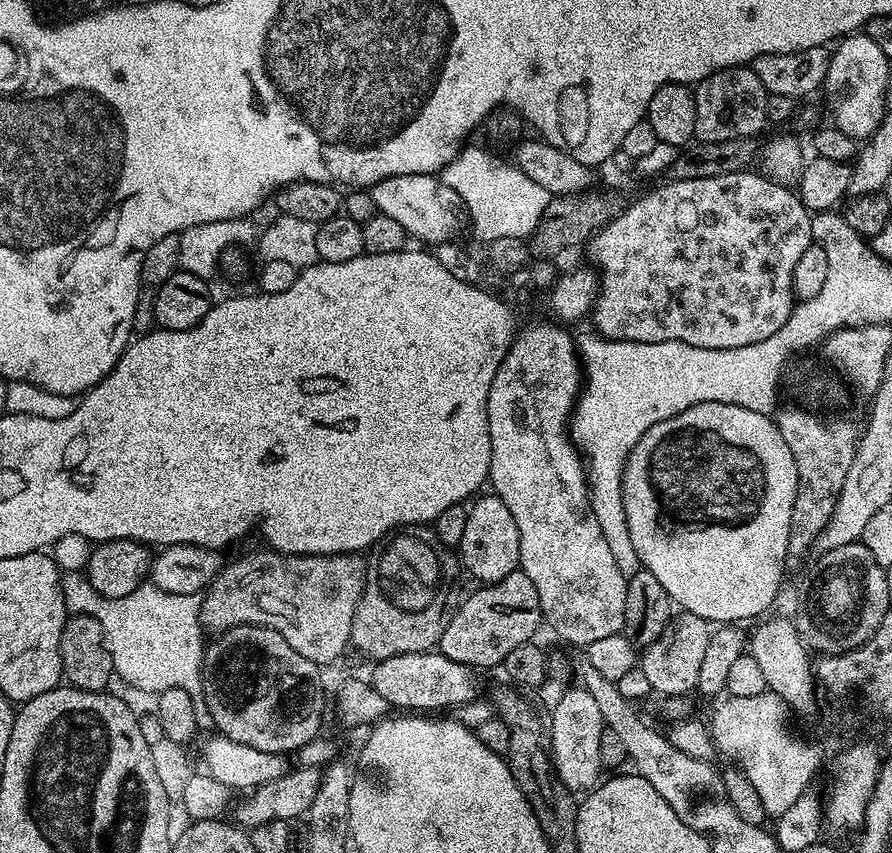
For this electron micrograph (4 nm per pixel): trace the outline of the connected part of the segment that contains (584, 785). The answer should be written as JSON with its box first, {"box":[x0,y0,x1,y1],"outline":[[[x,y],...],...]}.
{"box":[550,686,605,794],"outline":[[[573,686],[569,692],[561,694],[560,701],[552,708],[552,732],[550,728],[552,766],[556,770],[556,777],[574,794],[587,793],[595,788],[601,779],[598,741],[601,740],[605,727],[602,710],[598,710],[594,694],[590,694],[585,688]]]}

